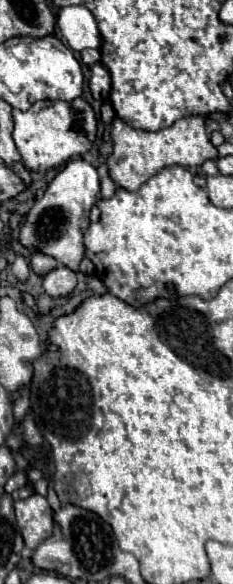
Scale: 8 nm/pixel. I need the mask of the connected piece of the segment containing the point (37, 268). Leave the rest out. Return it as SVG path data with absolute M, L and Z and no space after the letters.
M35 252L35 254L31 256L31 266L33 266L33 272L39 274L39 276L43 276L43 274L47 274L47 272L51 272L51 270L57 268L55 260L53 260L51 256L41 254L41 252Z

